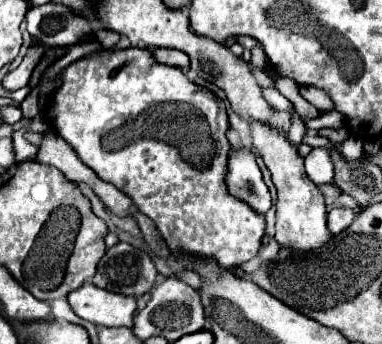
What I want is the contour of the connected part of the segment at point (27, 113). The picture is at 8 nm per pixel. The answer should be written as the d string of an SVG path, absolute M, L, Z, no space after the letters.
M40 83L38 84L38 86L32 89L30 94L20 104L22 115L26 119L33 119L40 112L38 101L39 90L40 90Z

